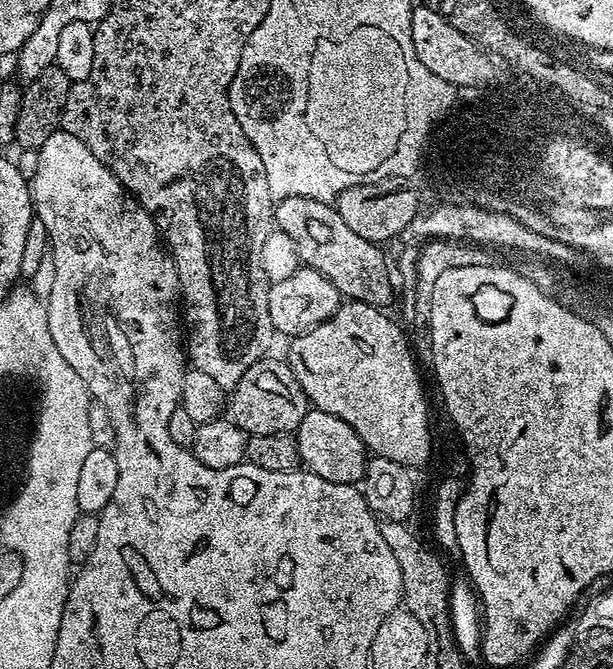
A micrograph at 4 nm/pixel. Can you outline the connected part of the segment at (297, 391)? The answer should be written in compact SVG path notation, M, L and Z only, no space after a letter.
M287 359L254 362L230 392L230 419L249 436L295 433L310 410L310 401Z

